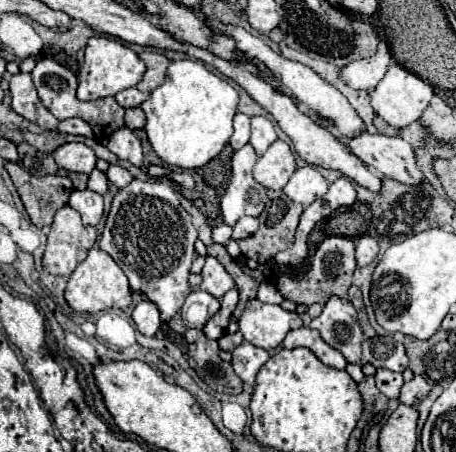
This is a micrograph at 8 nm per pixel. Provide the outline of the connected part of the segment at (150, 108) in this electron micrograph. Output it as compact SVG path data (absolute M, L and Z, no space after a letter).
M189 58L171 62L167 68L167 82L163 82L157 90L153 90L151 98L141 104L147 118L145 132L155 154L165 164L179 166L179 168L199 168L207 164L223 150L223 146L229 142L233 134L233 116L237 112L237 102L239 102L239 96L235 88L229 82L215 76L213 72L209 72L201 62L195 62Z

